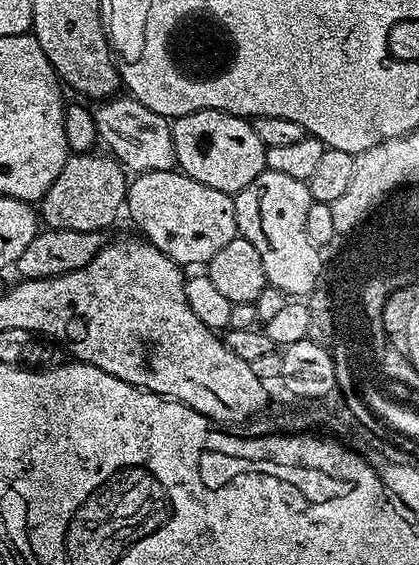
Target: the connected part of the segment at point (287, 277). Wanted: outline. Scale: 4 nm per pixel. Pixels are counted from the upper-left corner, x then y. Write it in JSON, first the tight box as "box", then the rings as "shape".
{"box":[234,170,324,298],"shape":[[[269,170],[261,172],[244,190],[234,196],[234,209],[236,210],[236,226],[238,235],[243,236],[252,246],[256,246],[260,254],[260,262],[264,262],[264,274],[269,287],[280,290],[288,298],[306,298],[319,286],[324,276],[323,263],[319,249],[308,238],[304,230],[304,222],[308,218],[308,206],[311,200],[304,200],[305,180],[297,180],[289,174],[276,174]]]}

